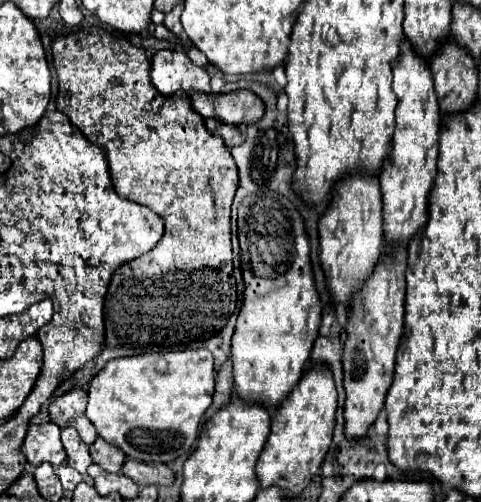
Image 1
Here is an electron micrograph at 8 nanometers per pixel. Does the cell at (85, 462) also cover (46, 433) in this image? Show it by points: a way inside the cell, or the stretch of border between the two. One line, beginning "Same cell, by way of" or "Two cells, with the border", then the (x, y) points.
Two cells, with the border (60, 428), (60, 437), (64, 446), (64, 451), (66, 452), (66, 463)

